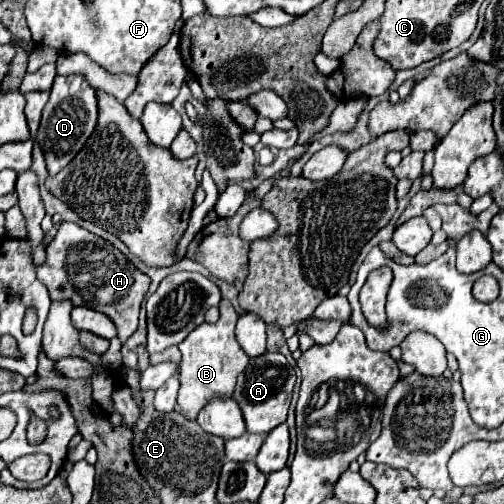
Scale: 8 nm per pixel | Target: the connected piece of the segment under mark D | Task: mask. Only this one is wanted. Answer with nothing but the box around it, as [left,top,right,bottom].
[36,74,98,174]

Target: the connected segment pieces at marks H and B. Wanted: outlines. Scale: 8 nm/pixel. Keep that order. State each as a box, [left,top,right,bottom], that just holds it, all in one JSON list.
[[36,222,150,342],[178,300,248,420]]

